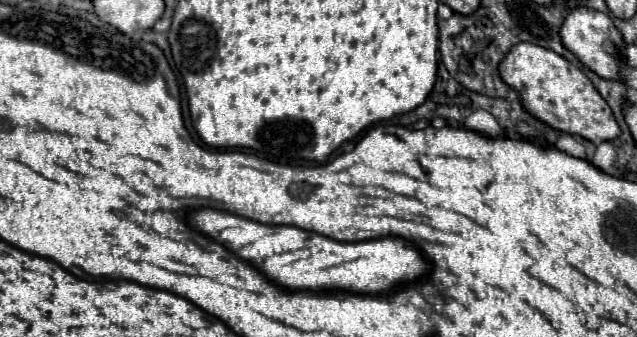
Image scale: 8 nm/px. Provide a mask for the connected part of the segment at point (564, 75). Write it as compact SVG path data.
M528 42L512 46L512 50L508 50L504 60L498 64L498 74L504 84L512 86L520 94L522 108L554 130L582 136L592 144L612 140L620 134L620 126L614 120L612 110L604 98L596 94L596 88L584 72L548 48Z

